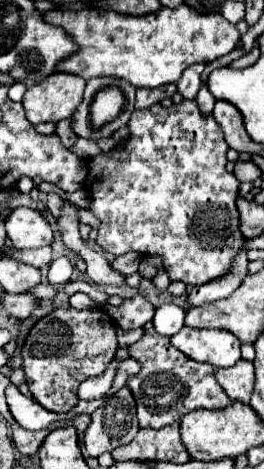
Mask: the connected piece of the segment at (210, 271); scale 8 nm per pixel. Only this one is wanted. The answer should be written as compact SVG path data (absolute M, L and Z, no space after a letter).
M184 99L182 103L174 103L172 107L162 107L160 103L150 107L150 109L142 109L142 111L134 111L130 121L130 139L106 153L100 153L92 159L86 161L88 167L88 177L86 177L86 191L90 193L90 211L98 217L100 227L98 227L98 239L96 243L100 245L102 251L112 253L112 255L122 255L128 251L142 251L142 253L150 253L150 255L162 255L164 257L164 269L170 275L170 281L184 281L184 283L192 283L192 285L202 285L206 281L212 281L214 277L220 277L222 273L226 273L228 265L230 265L230 257L234 257L238 253L238 249L242 247L244 237L238 233L238 211L236 211L236 199L238 199L238 185L240 181L226 171L226 141L222 137L222 129L218 129L218 123L214 121L212 115L202 115L198 109L198 103L194 99Z

